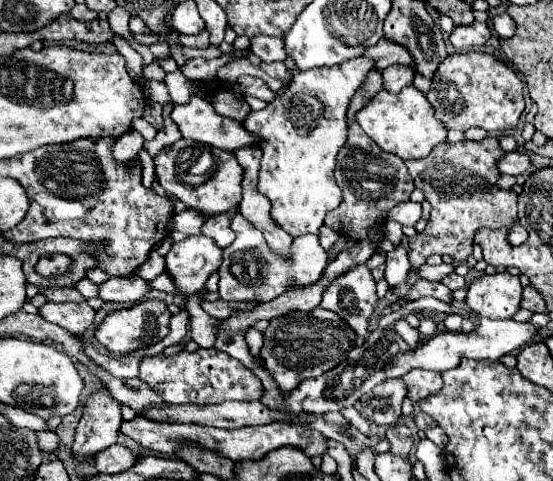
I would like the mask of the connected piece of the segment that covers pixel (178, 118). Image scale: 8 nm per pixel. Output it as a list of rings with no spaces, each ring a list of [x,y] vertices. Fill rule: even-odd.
[[[194,95],[186,105],[174,105],[170,119],[176,123],[184,139],[194,139],[224,151],[234,151],[244,145],[258,145],[242,123],[218,115],[212,105]]]

